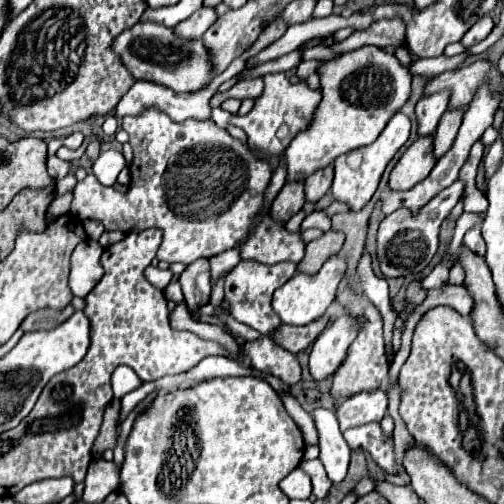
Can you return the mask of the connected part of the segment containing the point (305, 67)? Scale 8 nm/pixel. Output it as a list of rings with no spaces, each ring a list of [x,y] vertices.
[[[303,60],[296,69],[296,75],[299,79],[306,79],[313,74],[323,62],[323,60]]]

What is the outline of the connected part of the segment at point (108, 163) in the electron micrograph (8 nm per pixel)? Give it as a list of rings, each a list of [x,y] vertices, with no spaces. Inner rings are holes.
[[[104,150],[104,152],[100,152],[100,158],[94,162],[92,174],[98,178],[100,184],[112,186],[124,166],[126,166],[126,160],[124,160],[122,152],[118,152],[118,150]]]

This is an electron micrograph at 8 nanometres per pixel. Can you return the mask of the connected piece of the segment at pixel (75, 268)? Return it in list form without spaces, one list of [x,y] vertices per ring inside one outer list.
[[[84,240],[82,244],[76,246],[72,252],[72,262],[70,262],[70,288],[74,296],[86,296],[96,282],[102,278],[104,270],[100,266],[100,254],[102,246],[98,242]]]

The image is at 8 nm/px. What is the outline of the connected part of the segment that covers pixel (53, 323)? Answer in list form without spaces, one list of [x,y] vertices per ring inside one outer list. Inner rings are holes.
[[[68,304],[64,310],[40,310],[32,312],[24,324],[20,324],[22,332],[32,332],[32,330],[52,330],[60,326],[64,320],[68,320],[74,314],[74,308]]]

